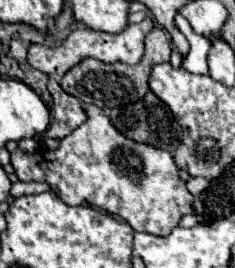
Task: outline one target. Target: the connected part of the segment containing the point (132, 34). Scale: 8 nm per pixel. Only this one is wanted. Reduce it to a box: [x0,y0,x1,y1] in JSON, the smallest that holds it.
[29,18,153,76]

